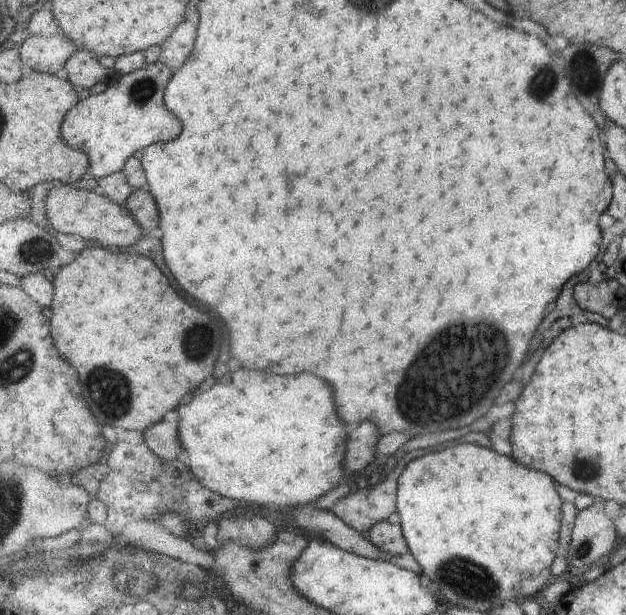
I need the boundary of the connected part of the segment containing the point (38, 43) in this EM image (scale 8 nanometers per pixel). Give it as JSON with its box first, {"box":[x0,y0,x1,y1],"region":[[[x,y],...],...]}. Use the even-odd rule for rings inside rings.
{"box":[18,34,79,75],"region":[[[65,34],[54,37],[30,35],[18,51],[27,69],[63,75],[67,61],[79,51],[79,46]]]}

